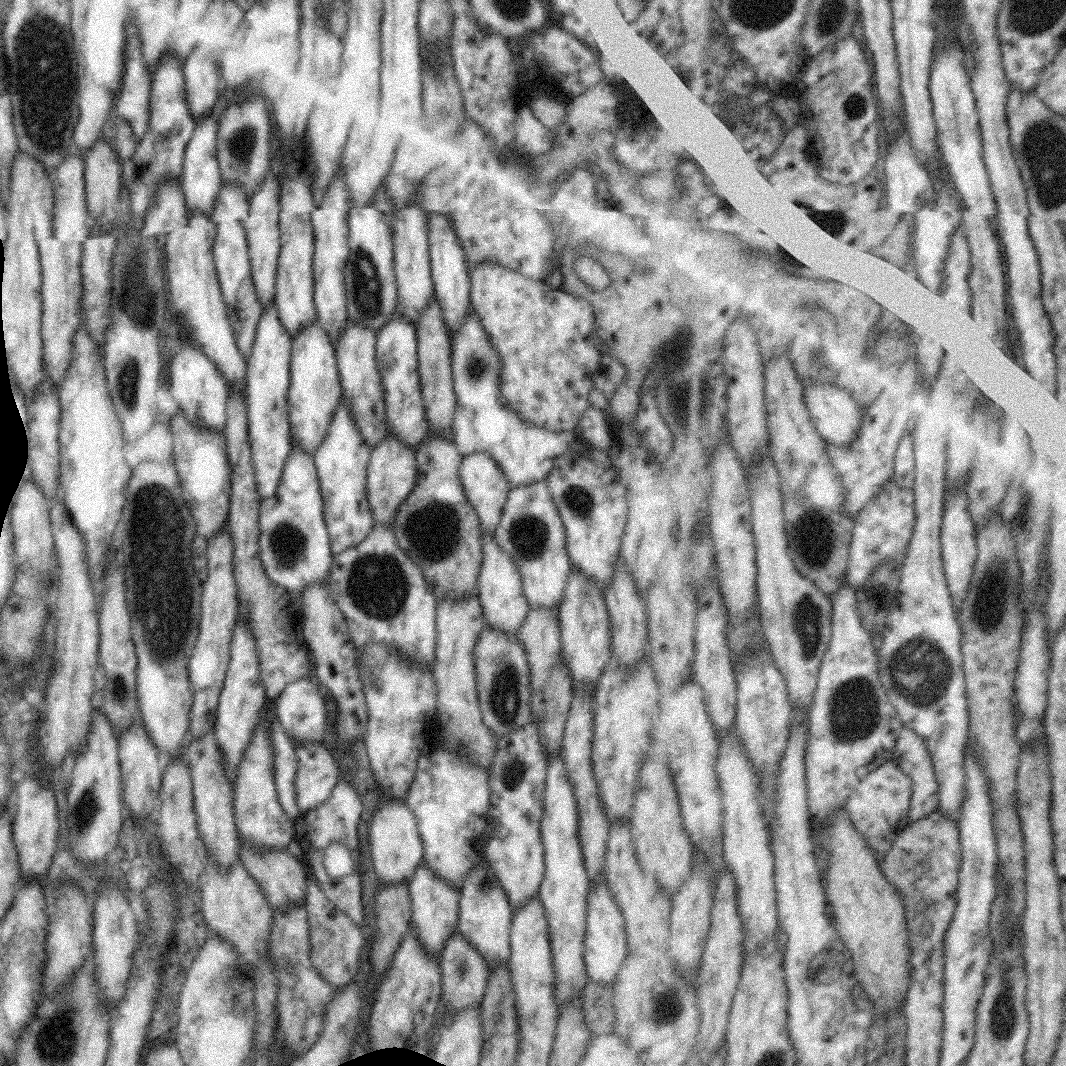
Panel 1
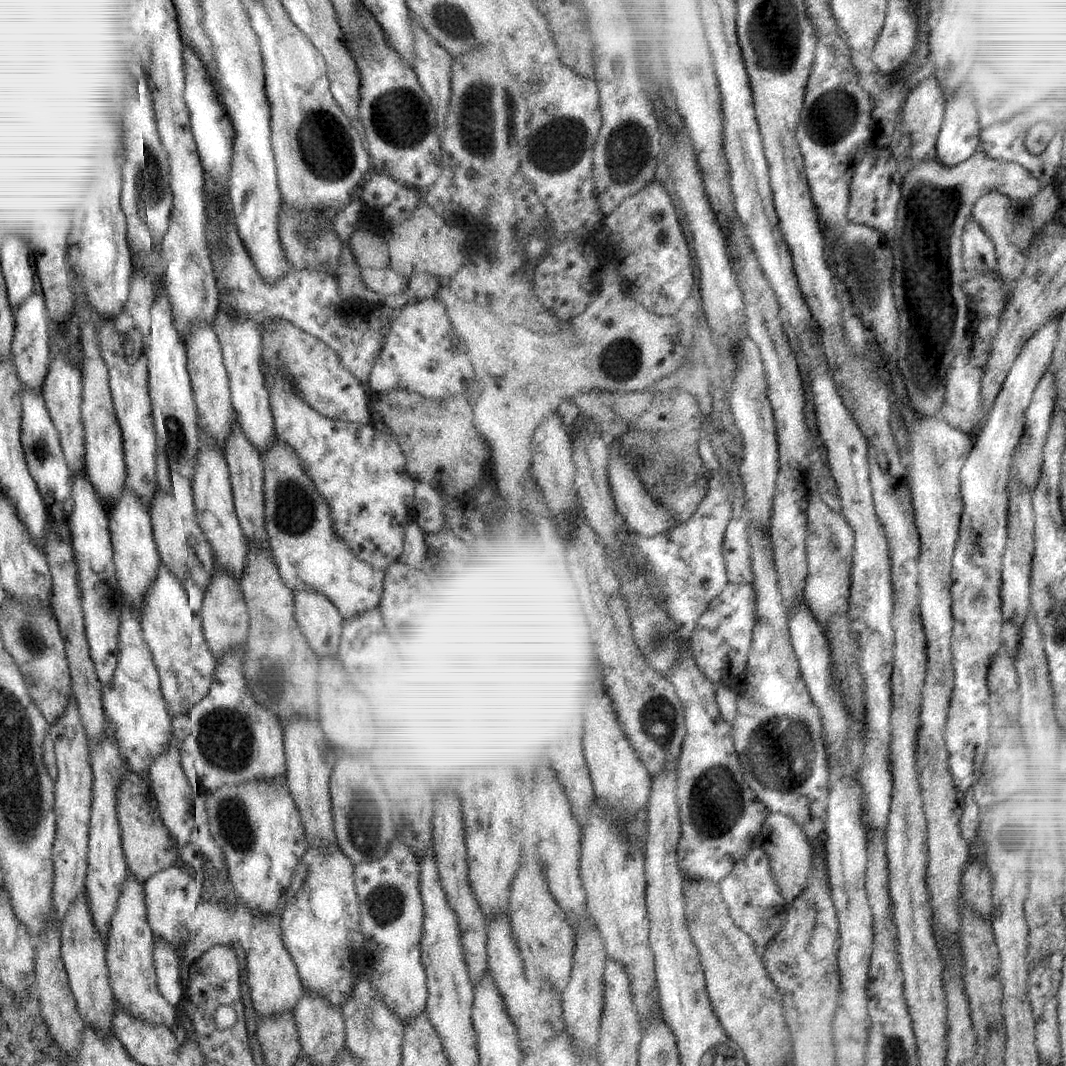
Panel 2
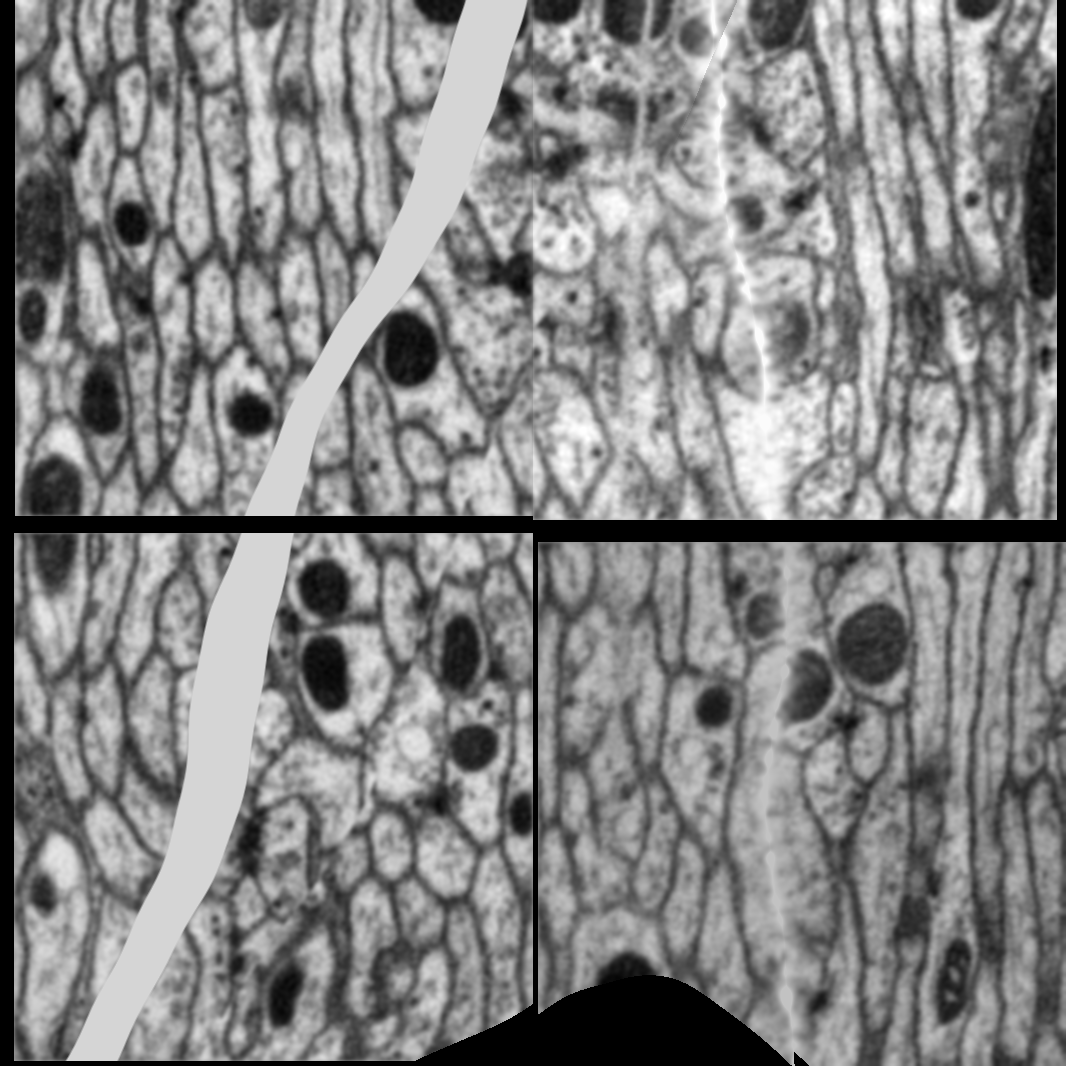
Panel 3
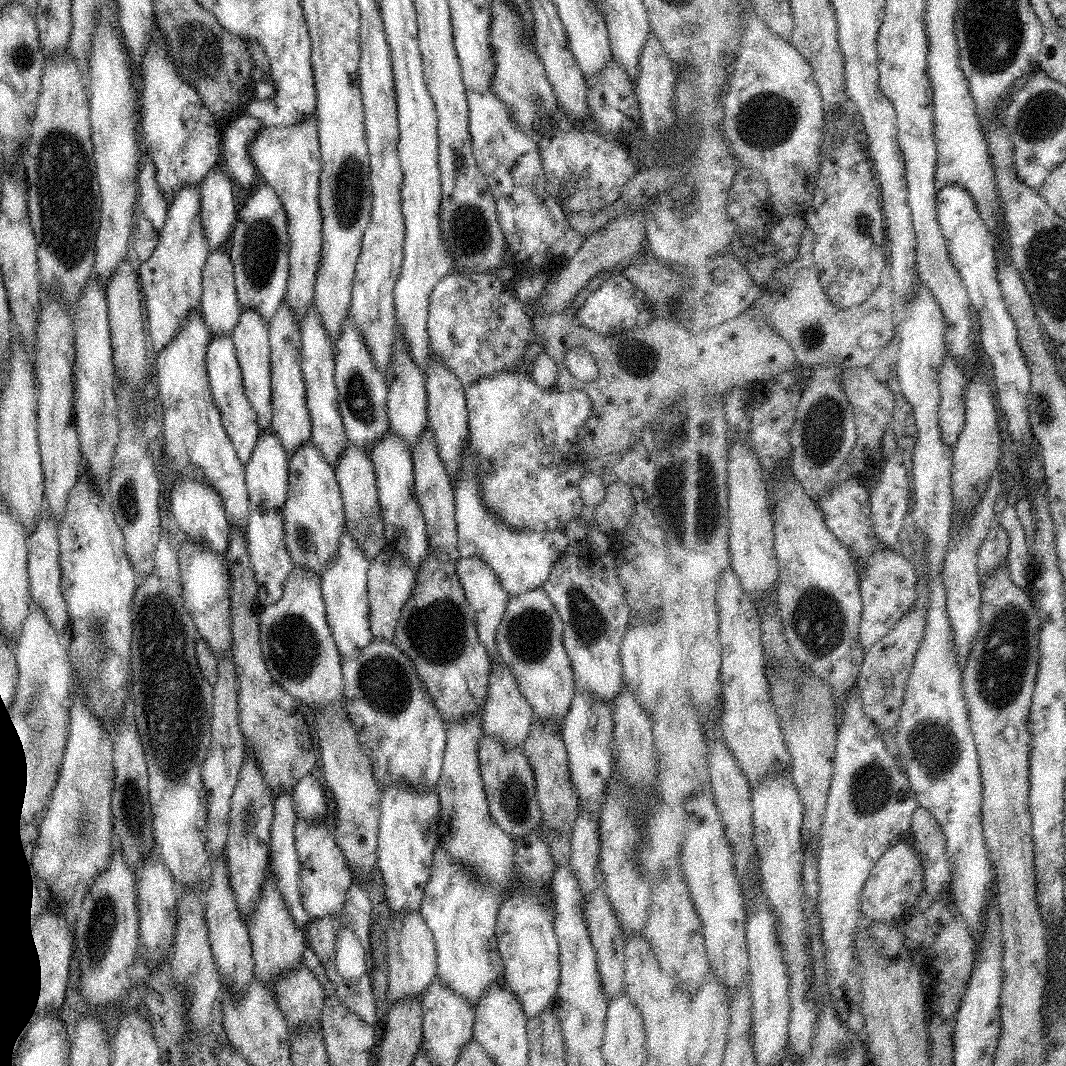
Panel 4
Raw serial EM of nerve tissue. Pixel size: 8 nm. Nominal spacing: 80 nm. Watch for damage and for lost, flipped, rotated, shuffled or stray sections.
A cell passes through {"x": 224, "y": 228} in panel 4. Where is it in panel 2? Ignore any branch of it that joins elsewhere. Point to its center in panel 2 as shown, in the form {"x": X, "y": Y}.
{"x": 13, "y": 252}

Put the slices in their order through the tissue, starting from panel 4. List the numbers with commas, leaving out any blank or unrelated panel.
4, 1, 2, 3

